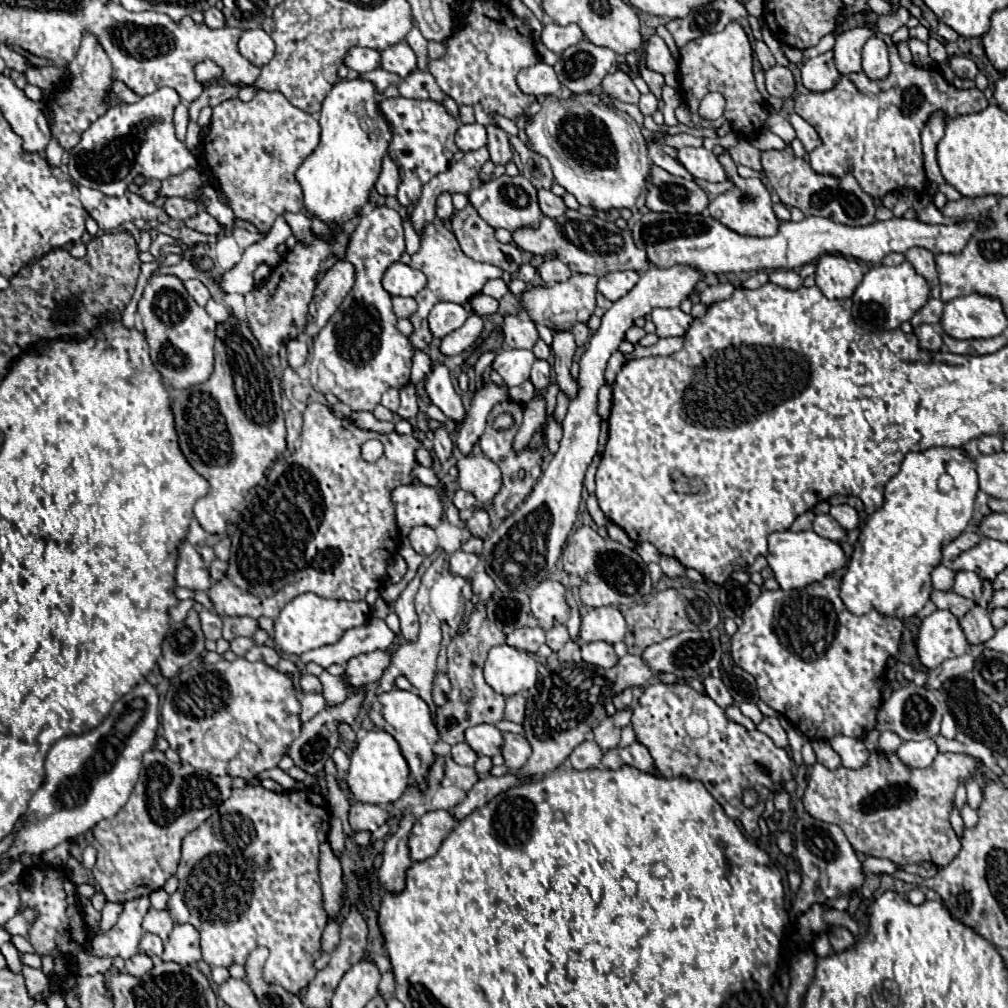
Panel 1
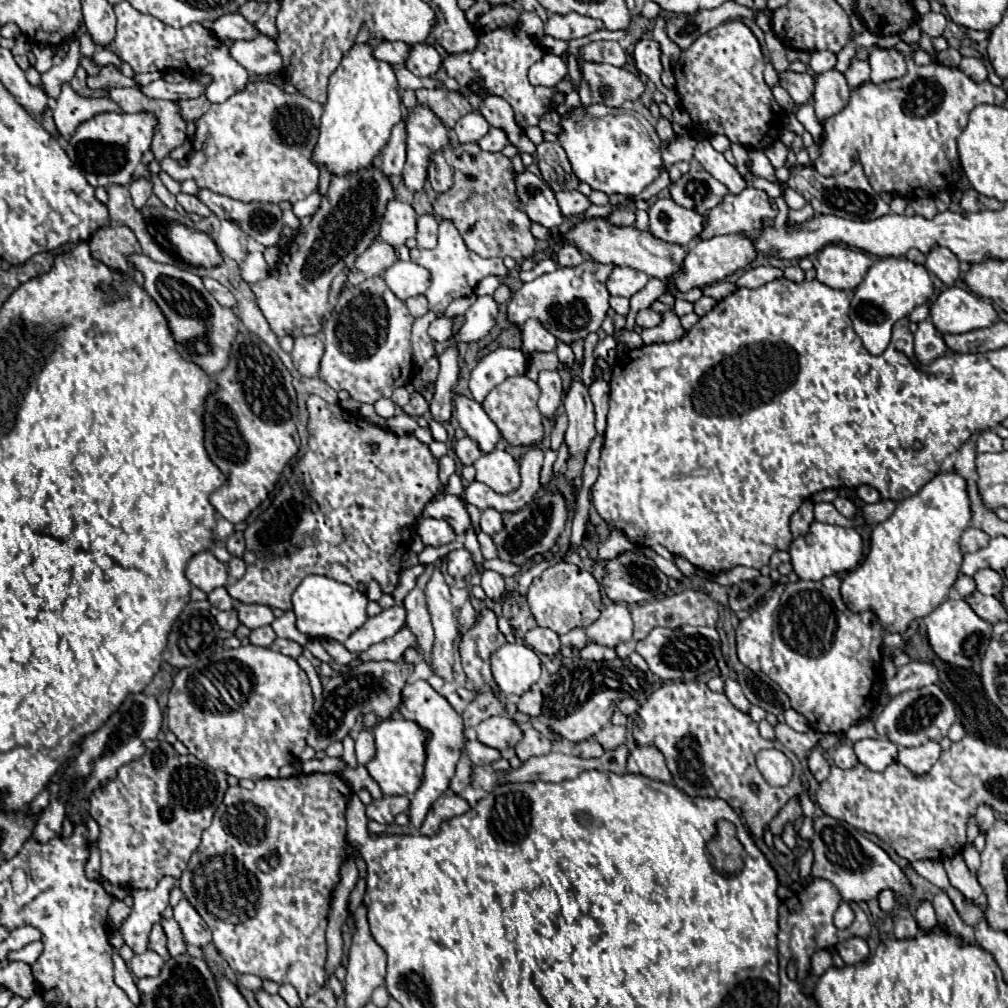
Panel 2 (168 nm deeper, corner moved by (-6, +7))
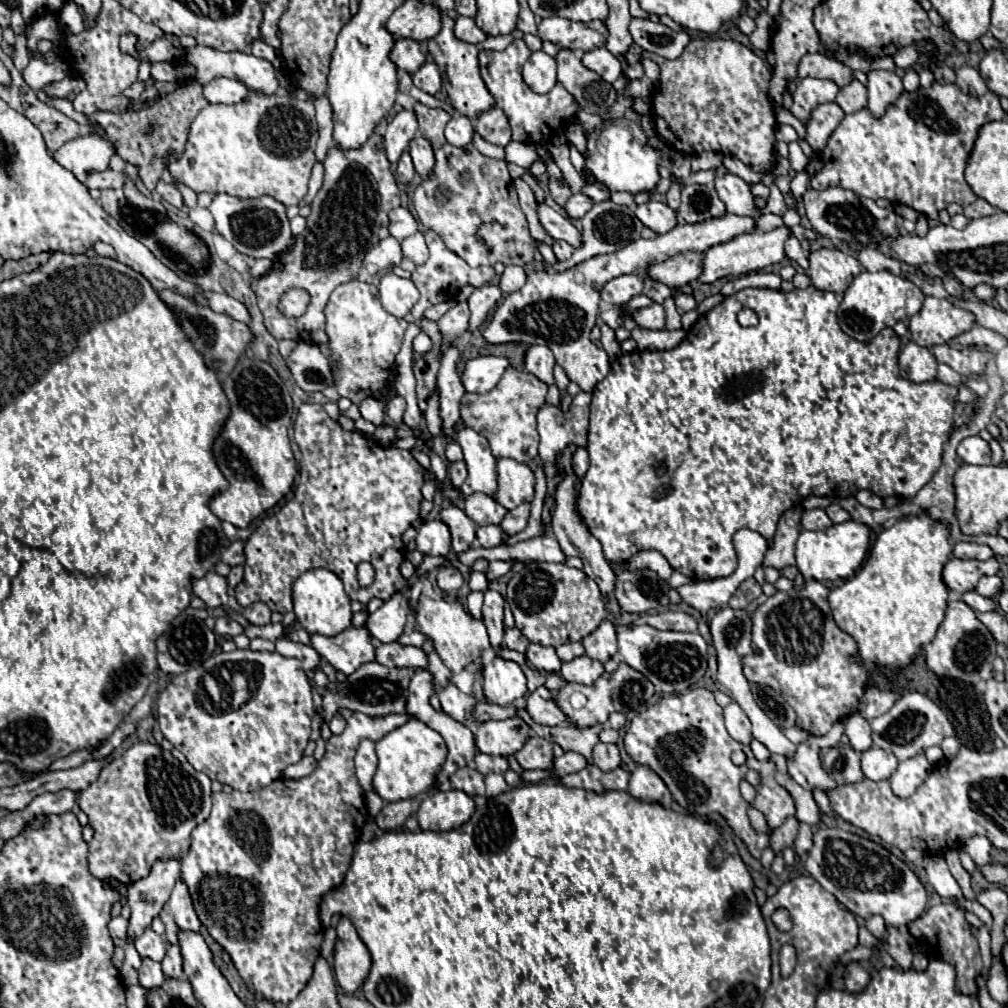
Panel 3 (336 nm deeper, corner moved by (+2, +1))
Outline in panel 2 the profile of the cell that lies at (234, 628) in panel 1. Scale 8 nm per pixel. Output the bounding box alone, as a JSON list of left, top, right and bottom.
[236,602,274,630]

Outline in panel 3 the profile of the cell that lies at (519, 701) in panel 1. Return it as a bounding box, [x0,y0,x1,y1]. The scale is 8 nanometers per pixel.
[526,686,564,726]

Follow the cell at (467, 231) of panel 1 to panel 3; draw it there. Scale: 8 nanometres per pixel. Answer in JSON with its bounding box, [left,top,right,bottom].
[412,144,536,266]

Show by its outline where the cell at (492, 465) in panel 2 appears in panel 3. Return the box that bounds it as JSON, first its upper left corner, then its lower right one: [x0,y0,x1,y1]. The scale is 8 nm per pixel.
[494,458,534,510]

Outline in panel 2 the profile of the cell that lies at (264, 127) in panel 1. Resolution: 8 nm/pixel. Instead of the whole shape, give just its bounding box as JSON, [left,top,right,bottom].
[160,80,322,202]

